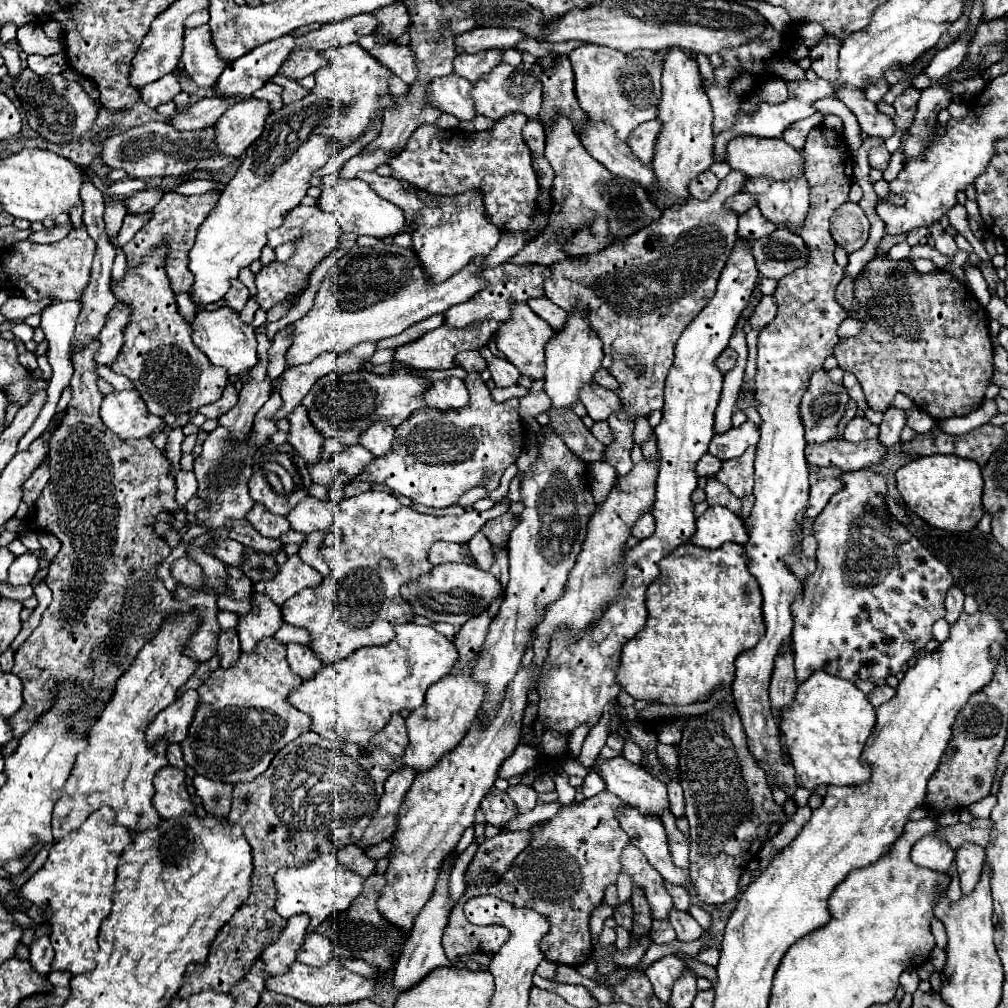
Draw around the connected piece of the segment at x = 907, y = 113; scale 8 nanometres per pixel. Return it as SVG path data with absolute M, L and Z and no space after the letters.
M907 88L907 90L903 90L903 92L897 96L897 100L893 102L893 108L895 108L895 112L897 112L895 118L893 118L893 122L895 122L897 128L907 130L907 128L913 124L919 94L921 94L921 92L915 90L915 88Z

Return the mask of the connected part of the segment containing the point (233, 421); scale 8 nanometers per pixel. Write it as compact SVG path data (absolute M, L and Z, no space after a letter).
M265 324L261 326L257 340L259 340L259 346L257 346L259 348L257 350L259 352L259 364L249 372L251 380L239 392L239 402L225 416L219 418L219 426L227 428L231 432L229 438L237 440L237 442L245 442L249 438L251 428L253 428L253 418L255 418L257 410L269 398L269 390L271 390L271 382L265 380L265 364L269 362L267 360L267 348L271 348L269 338L265 336Z

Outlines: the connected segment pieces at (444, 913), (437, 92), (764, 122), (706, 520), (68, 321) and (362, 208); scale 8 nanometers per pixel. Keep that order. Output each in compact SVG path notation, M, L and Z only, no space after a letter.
M451 852L443 864L441 864L441 874L439 874L439 882L435 886L435 892L431 896L431 900L423 906L423 910L419 912L419 916L415 918L415 926L411 930L411 936L409 940L405 942L403 946L403 952L397 960L397 968L395 968L395 976L393 976L393 986L397 986L399 990L407 990L411 986L415 986L417 982L421 982L433 968L439 968L439 966L453 966L449 962L449 958L445 956L443 952L443 946L441 946L441 936L443 936L443 930L449 922L449 914L451 914L451 908L453 908L453 902L449 898L449 874L451 874L451 868L453 868L453 862L455 862L457 854Z
M449 74L443 78L433 78L429 84L429 98L435 108L439 108L445 114L453 114L459 120L471 120L477 112L473 112L473 100L469 100L471 82Z
M817 78L817 82L807 82L807 80L799 80L799 82L791 82L789 84L789 98L785 104L767 104L767 102L761 102L761 108L753 114L739 114L737 116L737 124L733 126L733 130L729 132L721 132L717 138L715 138L715 156L725 160L725 146L727 142L733 138L733 136L761 136L761 138L779 138L783 134L783 130L801 120L801 118L807 118L811 116L815 110L813 110L813 102L819 100L819 98L825 98L825 96L833 96L833 86L823 80L823 78Z
M723 506L707 508L707 512L701 518L697 518L695 526L697 528L691 538L695 546L713 550L725 542L745 544L749 540L743 520Z
M55 302L51 308L45 308L41 312L41 330L45 332L45 338L49 342L49 364L53 368L53 378L49 382L49 388L47 388L47 402L45 406L41 408L35 424L25 432L25 436L19 440L19 448L29 448L29 444L41 436L41 432L49 426L53 414L55 414L55 406L59 402L59 396L61 396L61 390L69 384L71 376L73 376L73 364L71 364L71 342L73 342L73 324L77 320L77 312L79 312L81 304L79 302Z
M339 174L325 176L317 206L323 212L333 214L343 232L367 234L367 236L375 236L375 238L389 238L389 236L399 234L399 230L405 226L405 216L403 216L401 208L397 208L395 204L391 204L391 202L383 200L381 196L377 196L369 188L369 184L361 182L359 178L345 180Z

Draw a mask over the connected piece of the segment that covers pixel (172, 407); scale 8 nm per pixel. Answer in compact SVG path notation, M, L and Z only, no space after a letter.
M165 244L153 248L151 256L143 258L137 268L127 268L125 276L111 284L117 302L127 304L131 310L131 320L123 328L123 346L111 370L127 376L135 384L149 412L155 416L165 416L169 412L177 416L197 410L215 402L227 386L225 368L213 366L207 356L199 352L191 340L189 322L177 310L175 292L165 274L167 254L169 248Z

